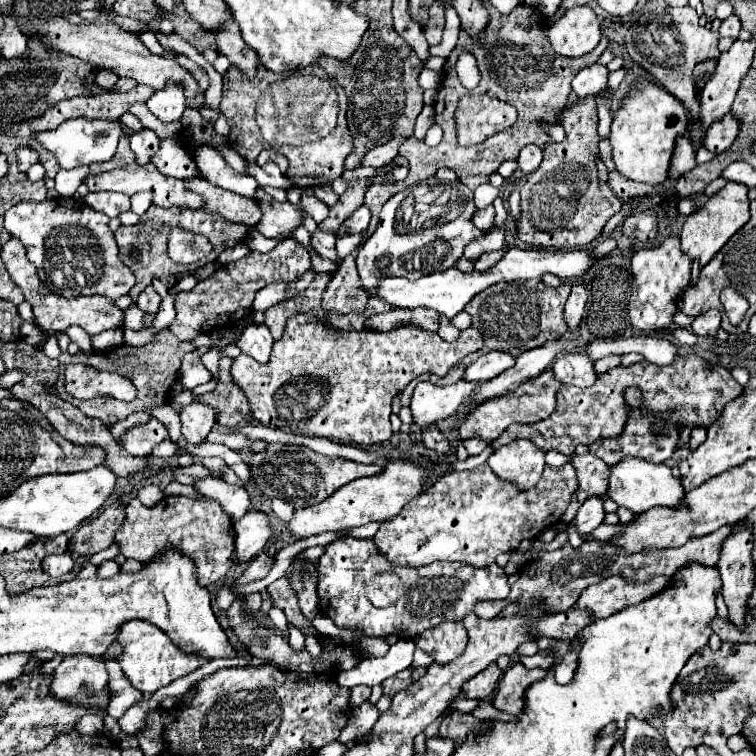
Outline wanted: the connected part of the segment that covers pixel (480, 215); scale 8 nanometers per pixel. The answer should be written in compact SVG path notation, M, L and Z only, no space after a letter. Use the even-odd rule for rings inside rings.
M489 205L489 207L485 207L485 209L475 211L473 223L475 223L477 227L481 227L483 231L489 231L489 229L493 227L493 217L495 217L495 211L493 211L493 205Z

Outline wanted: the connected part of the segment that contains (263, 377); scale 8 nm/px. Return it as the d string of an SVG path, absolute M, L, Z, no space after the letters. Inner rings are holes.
M295 315L287 321L283 337L275 341L269 363L261 365L241 353L233 359L231 375L247 395L253 417L263 425L367 447L391 437L391 399L415 377L421 373L443 377L465 355L481 347L483 335L473 327L449 343L413 325L387 333L373 329L329 333L317 319Z

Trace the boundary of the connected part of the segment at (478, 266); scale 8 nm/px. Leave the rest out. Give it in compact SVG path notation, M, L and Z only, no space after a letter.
M505 245L505 247L503 247L503 249L500 249L499 251L484 253L477 261L475 261L474 263L475 270L485 271L491 268L502 258L507 249L508 247Z

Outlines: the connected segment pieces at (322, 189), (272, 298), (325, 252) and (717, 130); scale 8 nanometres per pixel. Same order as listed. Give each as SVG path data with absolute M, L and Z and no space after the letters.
M329 184L314 187L314 195L318 199L321 199L321 201L323 201L326 205L329 205L329 207L335 205L339 198Z
M311 269L307 273L305 279L299 279L297 283L293 285L283 285L283 283L275 283L275 285L269 285L269 287L263 287L257 295L255 295L255 301L253 301L253 311L265 311L267 307L271 305L277 305L287 293L297 293L297 291L303 291L309 287L309 283L313 281L315 277L315 271Z
M321 227L315 229L315 233L311 235L311 247L321 255L321 257L327 257L327 259L335 259L337 261L337 255L335 255L335 235L331 231L323 231Z
M727 113L721 121L713 123L705 131L705 143L703 143L703 147L709 149L711 153L721 153L721 151L725 151L735 141L737 131L739 131L737 117Z

